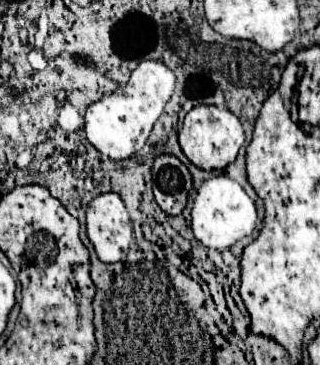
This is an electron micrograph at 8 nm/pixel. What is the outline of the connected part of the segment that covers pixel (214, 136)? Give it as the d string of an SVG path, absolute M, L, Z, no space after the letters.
M200 104L200 106L194 106L184 118L184 124L180 130L180 148L186 154L186 158L202 170L226 168L230 162L236 160L236 154L242 144L244 144L242 124L228 108Z

